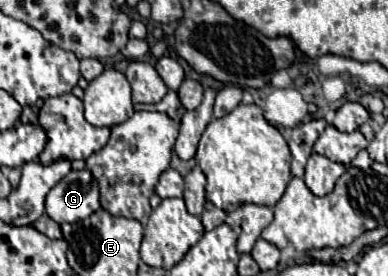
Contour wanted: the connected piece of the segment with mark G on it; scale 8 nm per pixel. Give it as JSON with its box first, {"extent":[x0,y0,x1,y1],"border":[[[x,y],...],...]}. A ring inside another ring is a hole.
{"extent":[45,170,99,222],"border":[[[71,170],[45,200],[45,212],[57,222],[77,222],[99,210],[99,188],[89,170]]]}

